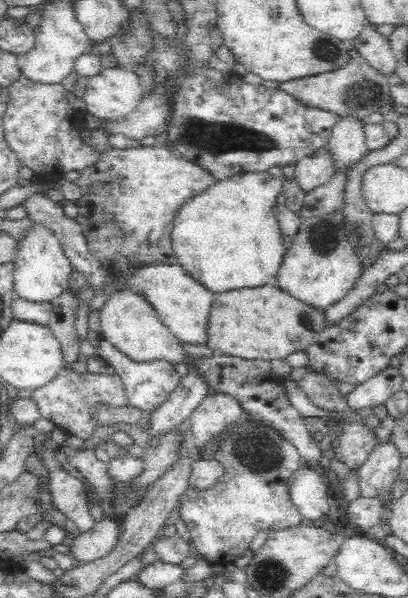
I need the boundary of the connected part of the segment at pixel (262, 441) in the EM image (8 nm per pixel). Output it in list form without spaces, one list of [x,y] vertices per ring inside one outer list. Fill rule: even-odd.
[[[251,416],[239,418],[226,428],[227,436],[217,444],[217,450],[213,450],[213,460],[221,465],[222,475],[206,489],[187,487],[178,504],[180,518],[184,520],[199,556],[211,564],[223,566],[243,556],[259,532],[286,529],[303,522],[299,511],[291,502],[288,489],[291,475],[303,466],[297,448],[278,428]]]

